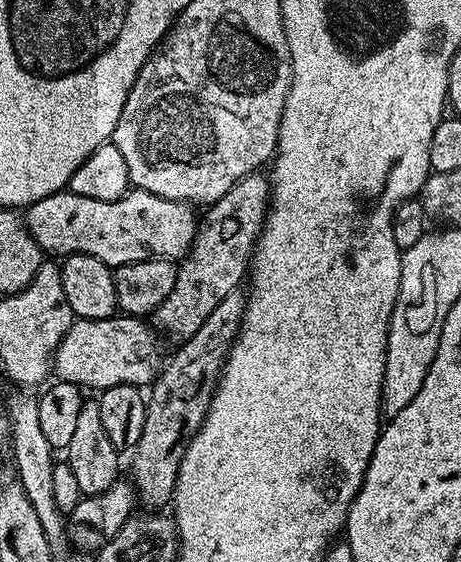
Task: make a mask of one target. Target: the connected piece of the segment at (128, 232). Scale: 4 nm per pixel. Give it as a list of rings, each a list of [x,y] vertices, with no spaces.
[[[67,189],[54,193],[50,197],[42,197],[42,201],[34,201],[23,212],[24,224],[28,227],[30,237],[44,252],[45,256],[67,257],[69,255],[93,255],[110,268],[118,268],[127,263],[137,263],[147,259],[171,259],[179,261],[187,255],[192,247],[198,226],[198,215],[187,203],[170,201],[166,197],[158,197],[154,193],[146,193],[139,189],[129,190],[118,201],[94,201],[94,197],[82,197]]]

